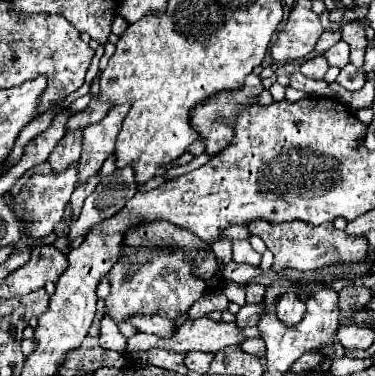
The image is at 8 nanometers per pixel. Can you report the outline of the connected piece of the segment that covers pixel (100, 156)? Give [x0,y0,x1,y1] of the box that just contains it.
[79,103,131,181]

